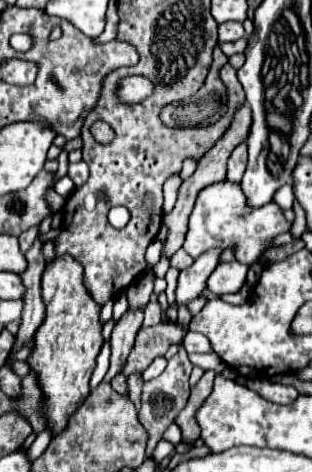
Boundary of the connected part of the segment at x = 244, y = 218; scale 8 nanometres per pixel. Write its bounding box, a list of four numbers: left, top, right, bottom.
[182,180,290,266]

